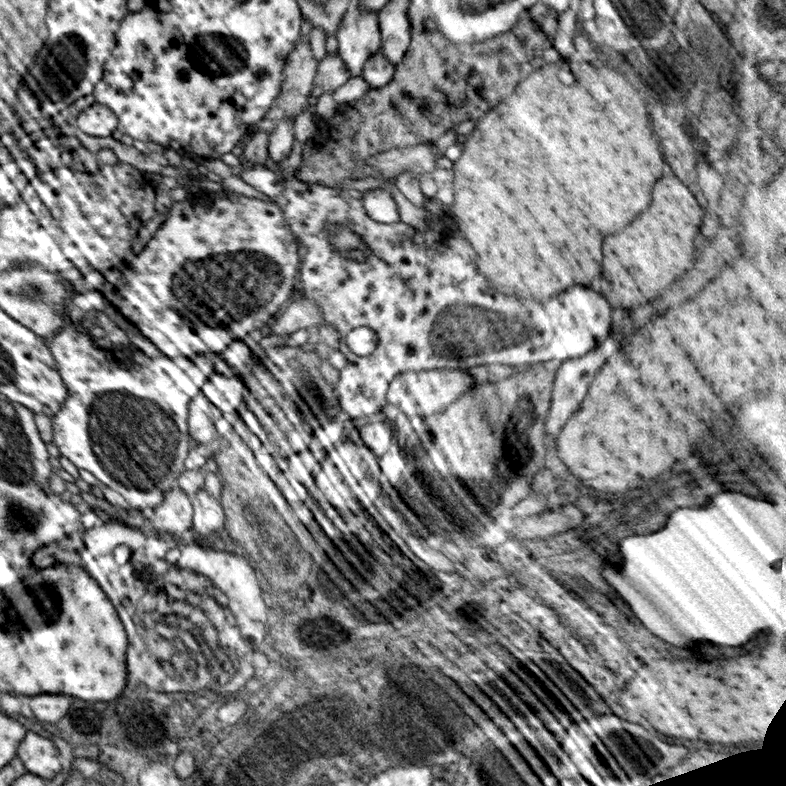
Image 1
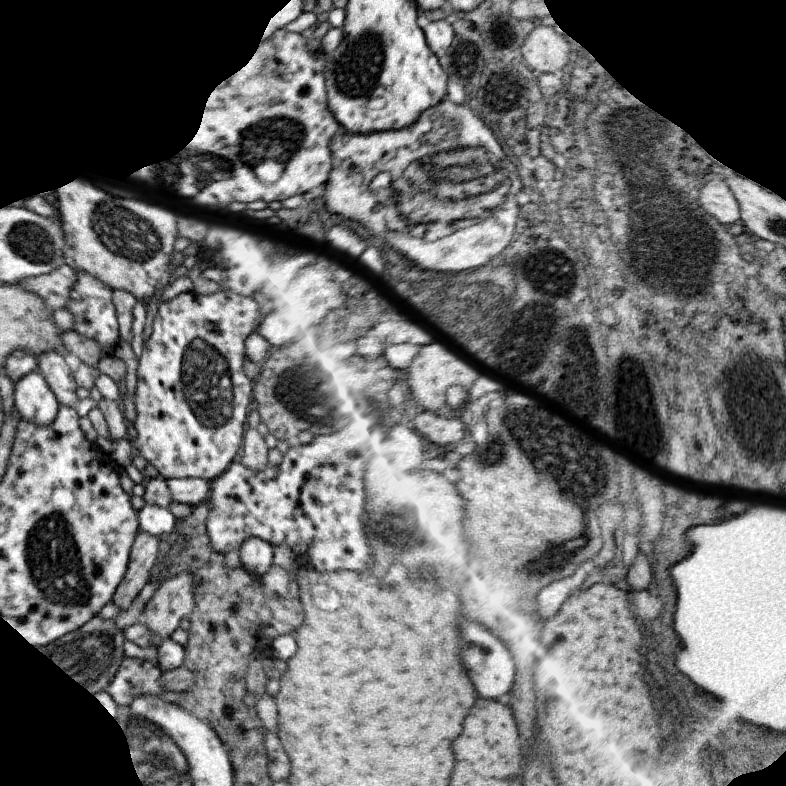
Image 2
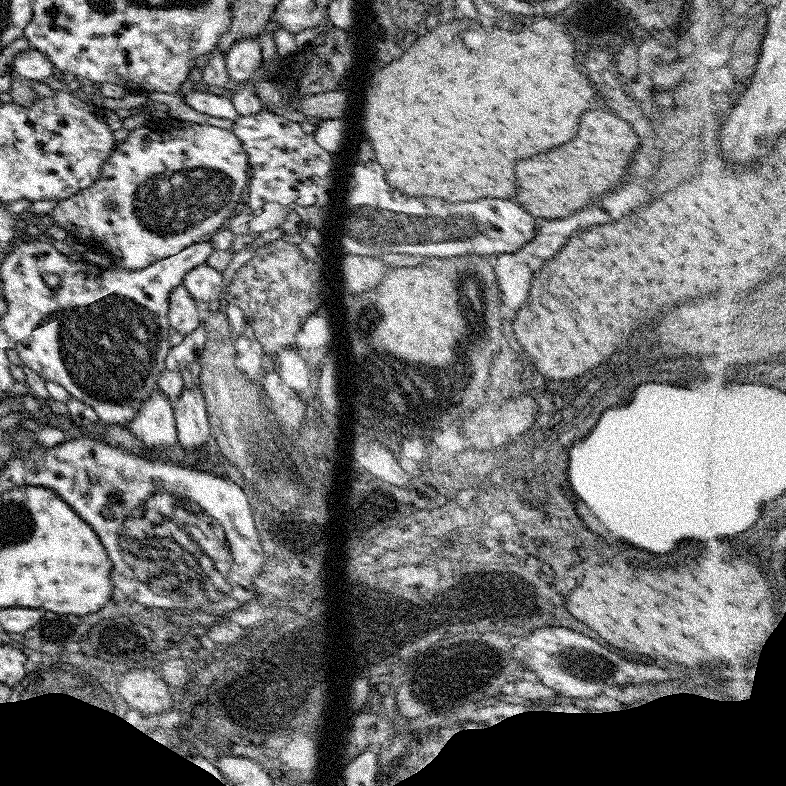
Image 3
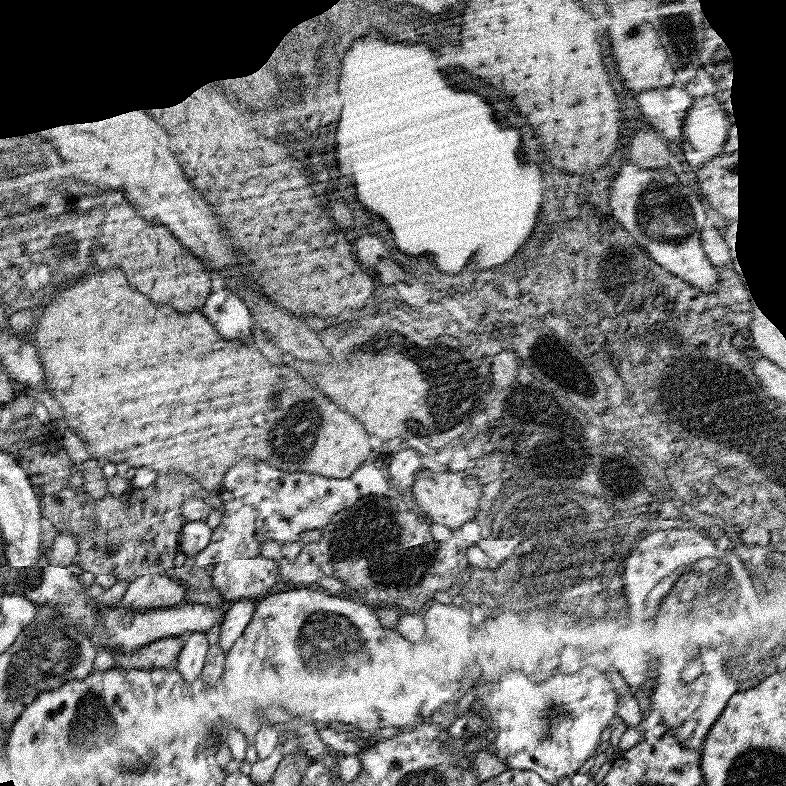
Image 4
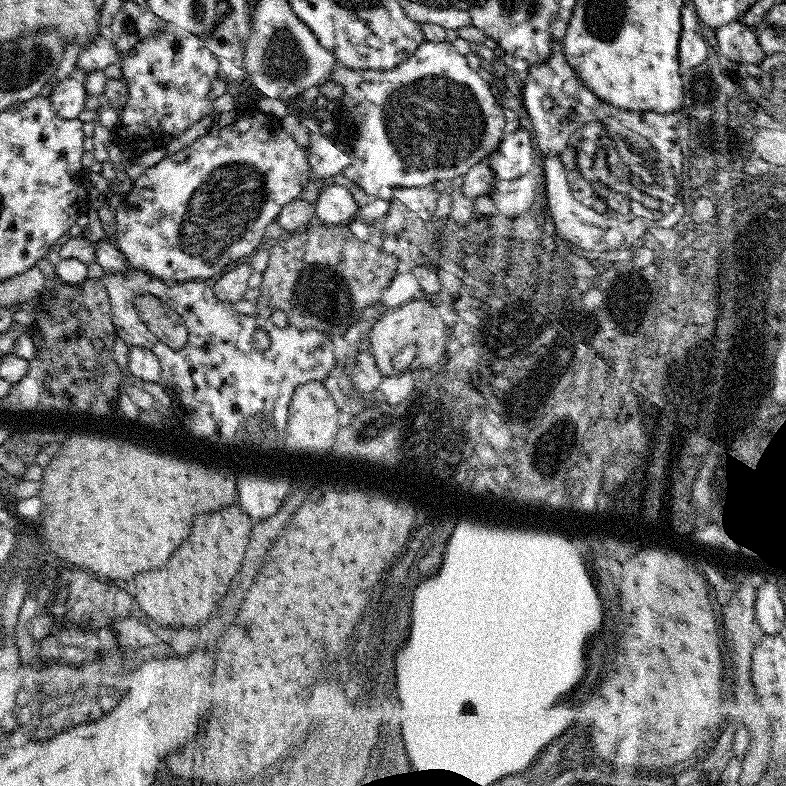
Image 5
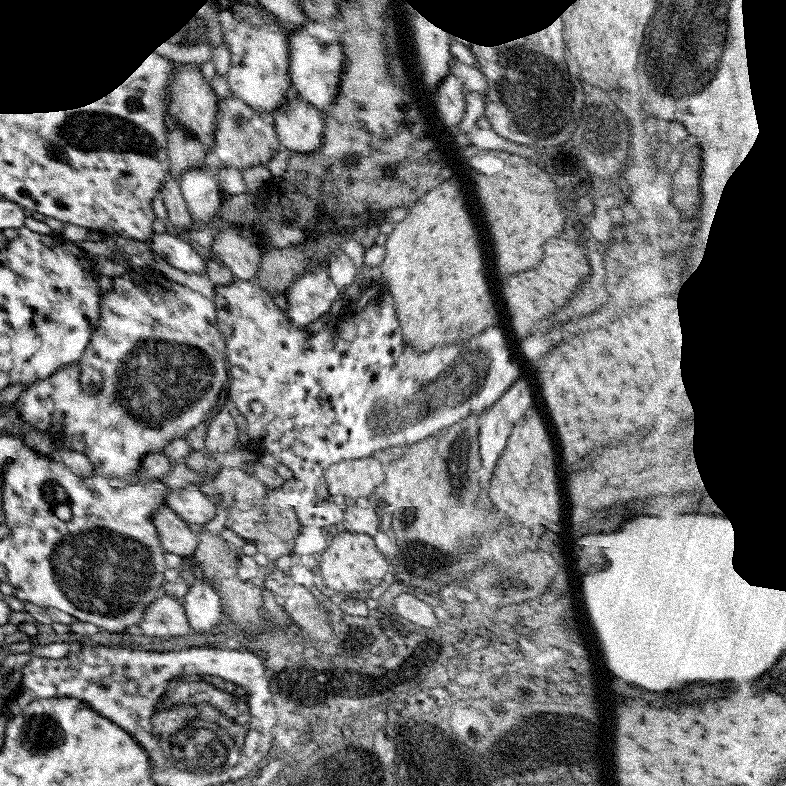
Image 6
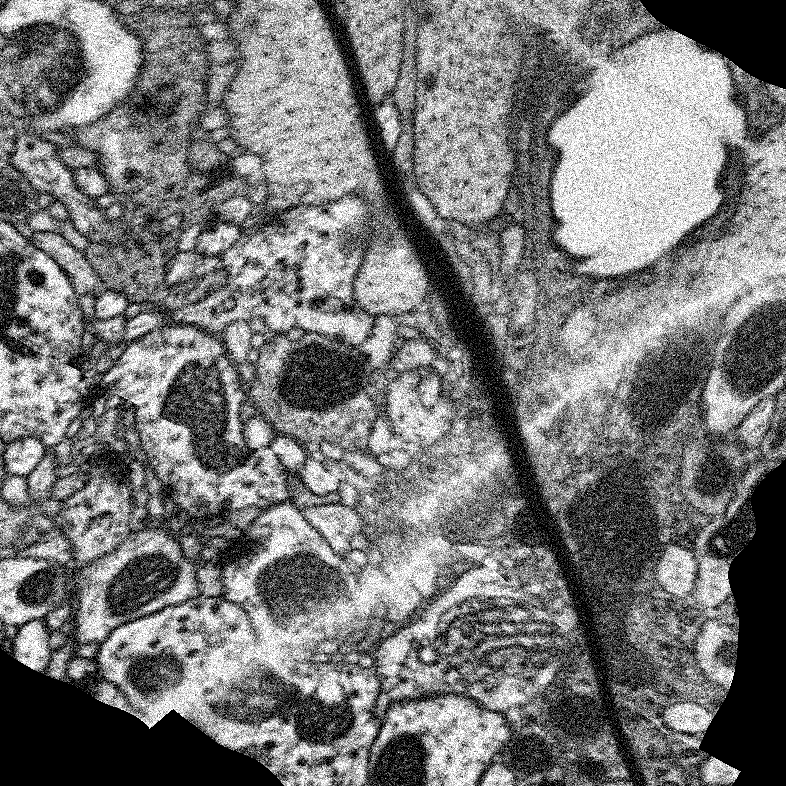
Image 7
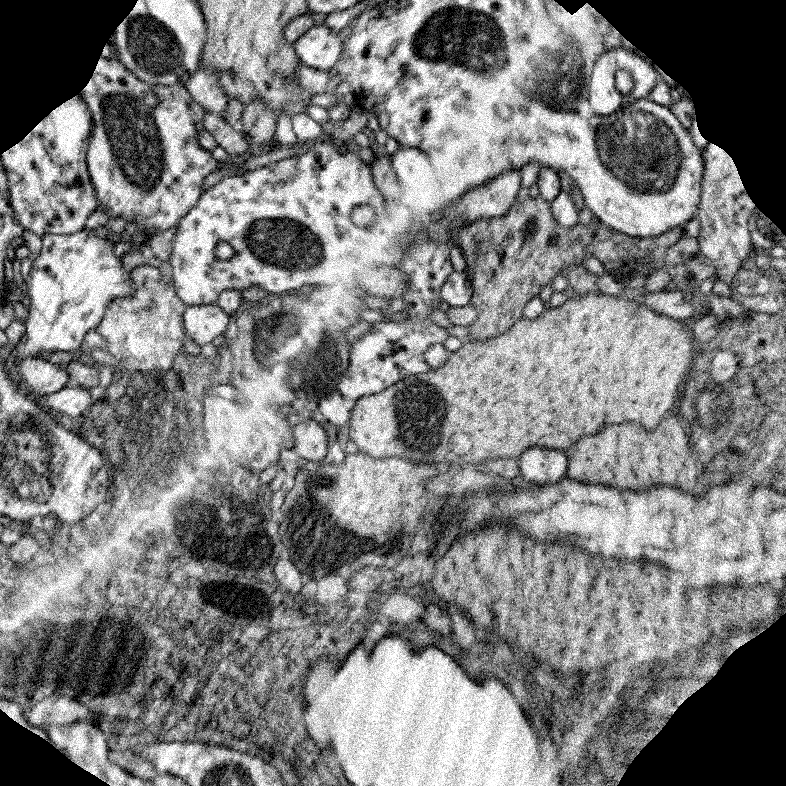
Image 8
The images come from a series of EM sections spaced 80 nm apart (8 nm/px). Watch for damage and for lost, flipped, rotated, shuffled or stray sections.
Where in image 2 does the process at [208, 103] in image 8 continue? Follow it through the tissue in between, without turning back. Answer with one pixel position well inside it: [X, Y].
[55, 288]

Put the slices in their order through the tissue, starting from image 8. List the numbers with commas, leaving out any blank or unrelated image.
8, 4, 2, 7, 5, 1, 3, 6

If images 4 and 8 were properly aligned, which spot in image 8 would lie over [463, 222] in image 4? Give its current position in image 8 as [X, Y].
[389, 699]

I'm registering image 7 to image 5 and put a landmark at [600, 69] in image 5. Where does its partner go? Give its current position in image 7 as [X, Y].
[426, 705]

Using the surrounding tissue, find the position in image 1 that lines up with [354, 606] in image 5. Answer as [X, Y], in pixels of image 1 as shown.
[688, 443]

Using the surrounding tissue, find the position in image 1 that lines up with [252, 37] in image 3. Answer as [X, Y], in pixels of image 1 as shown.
[292, 106]

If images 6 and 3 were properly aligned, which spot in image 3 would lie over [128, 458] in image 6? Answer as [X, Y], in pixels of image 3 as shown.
[153, 258]

